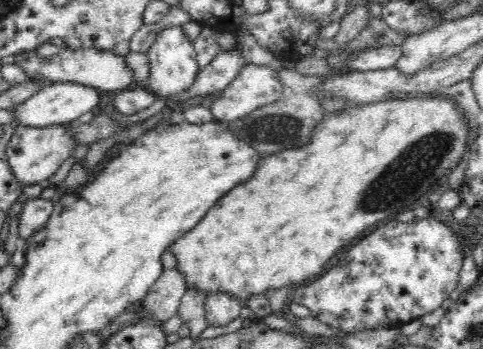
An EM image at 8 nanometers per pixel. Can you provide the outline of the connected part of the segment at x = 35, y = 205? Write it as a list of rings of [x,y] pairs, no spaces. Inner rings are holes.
[[[36,197],[29,199],[22,204],[19,217],[19,237],[28,239],[36,234],[36,230],[40,230],[42,226],[48,222],[50,214],[53,213],[54,199],[44,199]]]

